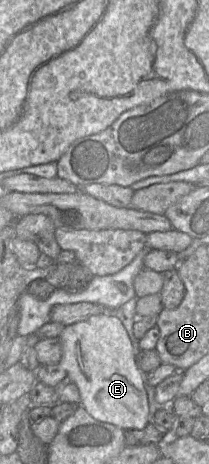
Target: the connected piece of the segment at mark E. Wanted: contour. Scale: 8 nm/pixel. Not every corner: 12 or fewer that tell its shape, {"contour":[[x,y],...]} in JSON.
{"contour":[[117,317],[65,326],[59,364],[91,417],[144,429],[151,408]]}

